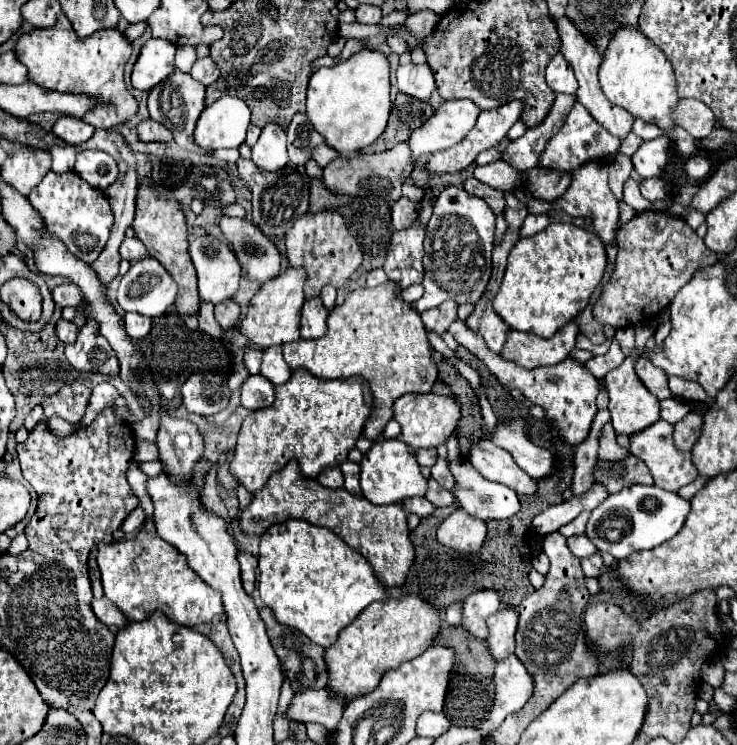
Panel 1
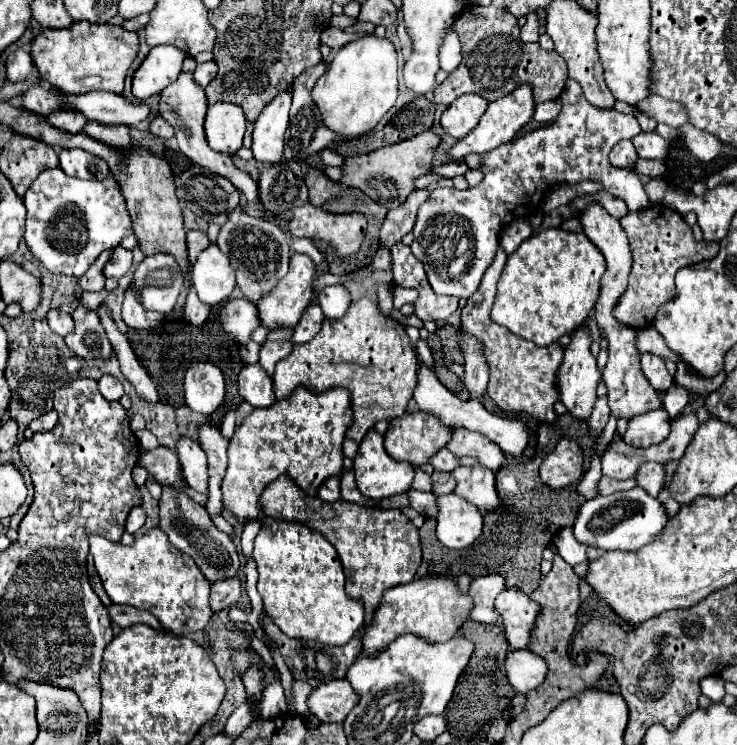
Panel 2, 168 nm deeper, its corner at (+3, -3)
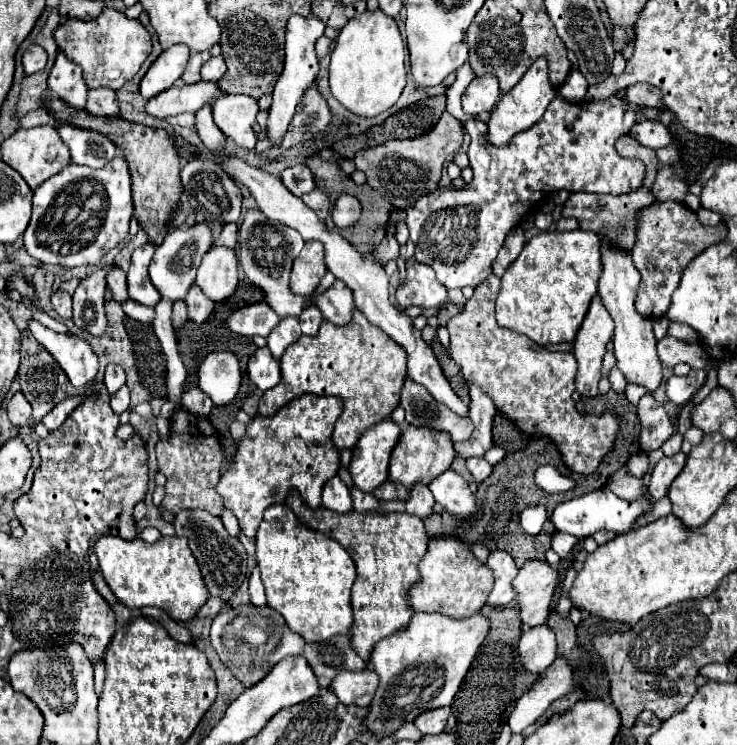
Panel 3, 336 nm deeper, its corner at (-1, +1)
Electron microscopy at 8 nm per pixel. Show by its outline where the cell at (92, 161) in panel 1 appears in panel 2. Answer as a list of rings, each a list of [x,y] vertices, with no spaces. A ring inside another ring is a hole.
[[[63,148],[59,152],[59,166],[63,168],[63,172],[67,176],[75,176],[75,178],[85,178],[85,180],[101,180],[105,176],[109,176],[109,168],[107,162],[103,162],[101,158],[83,152],[79,148]]]

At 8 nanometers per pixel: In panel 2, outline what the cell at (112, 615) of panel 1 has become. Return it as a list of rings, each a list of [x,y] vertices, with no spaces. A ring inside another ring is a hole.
[[[113,604],[107,610],[111,614],[111,620],[115,624],[119,624],[121,628],[127,628],[133,624],[149,624],[155,630],[163,630],[163,626],[159,626],[159,620],[155,620],[155,616],[151,616],[151,612],[143,612],[139,608],[121,606],[121,604]]]

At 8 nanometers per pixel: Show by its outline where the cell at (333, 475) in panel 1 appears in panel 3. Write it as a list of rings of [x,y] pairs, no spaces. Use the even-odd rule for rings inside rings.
[[[333,476],[331,480],[327,480],[327,484],[323,488],[323,508],[329,508],[329,510],[341,512],[341,514],[353,510],[349,488],[343,484],[343,480],[339,476]]]

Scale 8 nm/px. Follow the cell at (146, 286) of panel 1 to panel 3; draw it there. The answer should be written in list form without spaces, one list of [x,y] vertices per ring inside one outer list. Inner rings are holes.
[[[197,224],[187,230],[175,228],[165,236],[165,242],[155,250],[153,260],[149,264],[151,284],[159,290],[159,294],[163,298],[175,302],[175,300],[181,300],[189,292],[191,284],[195,282],[195,270],[197,270],[203,254],[211,248],[211,244],[213,244],[213,236],[205,224]]]

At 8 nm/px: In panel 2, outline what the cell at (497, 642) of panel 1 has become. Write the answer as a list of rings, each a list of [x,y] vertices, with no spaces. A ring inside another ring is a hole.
[[[505,588],[495,600],[495,610],[503,616],[509,646],[525,648],[541,612],[539,604],[535,604],[521,588]]]

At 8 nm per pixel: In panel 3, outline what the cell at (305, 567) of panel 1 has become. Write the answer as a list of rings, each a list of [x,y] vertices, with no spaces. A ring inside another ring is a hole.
[[[275,504],[265,510],[263,522],[255,536],[255,544],[257,544],[257,564],[261,568],[261,580],[267,590],[267,604],[271,604],[271,608],[285,618],[289,630],[297,632],[305,642],[323,642],[337,634],[349,634],[353,626],[353,610],[349,604],[351,598],[349,594],[355,580],[355,564],[343,546],[339,546],[329,536],[299,524],[297,516],[285,504]]]

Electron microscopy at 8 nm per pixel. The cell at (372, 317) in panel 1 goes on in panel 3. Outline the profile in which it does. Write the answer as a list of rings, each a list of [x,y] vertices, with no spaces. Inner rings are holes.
[[[355,308],[353,318],[345,326],[323,320],[317,336],[301,336],[281,356],[281,382],[263,394],[259,414],[275,414],[281,406],[307,392],[333,394],[343,398],[343,414],[333,432],[337,448],[353,448],[361,434],[399,406],[401,390],[407,380],[407,352],[395,344],[383,330],[367,322],[363,312]]]

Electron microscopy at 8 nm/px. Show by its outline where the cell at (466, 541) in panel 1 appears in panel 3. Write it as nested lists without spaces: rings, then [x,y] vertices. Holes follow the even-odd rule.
[[[447,470],[431,480],[429,490],[433,492],[435,500],[459,522],[471,520],[477,514],[477,502],[469,490],[469,484],[453,470]]]

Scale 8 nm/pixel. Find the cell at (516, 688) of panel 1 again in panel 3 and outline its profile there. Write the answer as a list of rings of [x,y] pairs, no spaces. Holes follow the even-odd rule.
[[[525,628],[519,640],[519,660],[527,672],[543,674],[557,658],[555,634],[547,628]]]

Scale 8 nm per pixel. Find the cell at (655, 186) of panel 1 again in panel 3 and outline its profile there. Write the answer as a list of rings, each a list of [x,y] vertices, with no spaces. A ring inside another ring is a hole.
[[[667,166],[657,174],[651,192],[653,192],[655,200],[679,200],[679,202],[683,202],[683,198],[687,194],[687,186],[683,180],[675,178],[673,170]]]

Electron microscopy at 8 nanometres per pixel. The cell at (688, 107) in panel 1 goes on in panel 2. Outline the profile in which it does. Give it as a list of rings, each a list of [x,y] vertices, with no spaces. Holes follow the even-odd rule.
[[[649,94],[647,100],[639,102],[635,108],[645,112],[647,116],[655,118],[657,122],[669,124],[673,128],[679,128],[679,126],[683,126],[687,122],[687,112],[679,102],[665,100],[661,96],[657,96],[657,94]]]

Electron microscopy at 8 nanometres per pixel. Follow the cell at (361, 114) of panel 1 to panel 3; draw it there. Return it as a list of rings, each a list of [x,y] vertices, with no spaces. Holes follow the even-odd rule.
[[[379,10],[363,12],[343,26],[331,52],[329,86],[333,98],[361,118],[379,116],[399,100],[405,88],[405,50],[391,16],[383,16]]]

